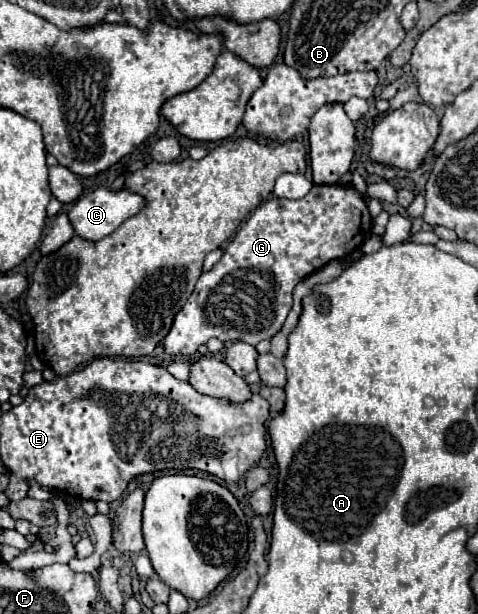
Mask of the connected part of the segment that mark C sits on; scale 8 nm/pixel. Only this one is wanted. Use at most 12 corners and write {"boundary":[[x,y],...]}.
{"boundary":[[99,187],[67,211],[77,237],[99,241],[145,199]]}

